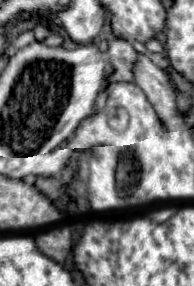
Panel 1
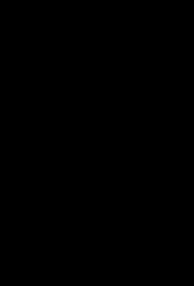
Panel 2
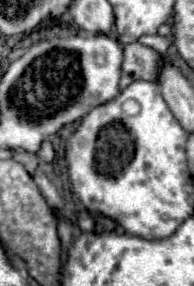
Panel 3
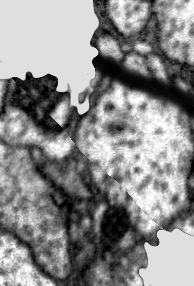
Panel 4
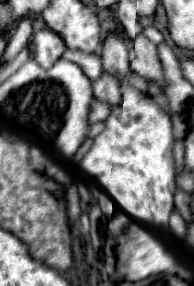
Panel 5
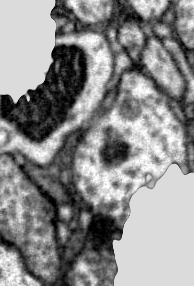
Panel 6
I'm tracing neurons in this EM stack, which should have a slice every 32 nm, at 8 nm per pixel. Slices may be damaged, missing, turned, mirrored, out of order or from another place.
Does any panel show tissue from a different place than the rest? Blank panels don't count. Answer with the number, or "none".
none

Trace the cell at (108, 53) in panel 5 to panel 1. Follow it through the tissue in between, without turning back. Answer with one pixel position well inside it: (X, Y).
(121, 53)

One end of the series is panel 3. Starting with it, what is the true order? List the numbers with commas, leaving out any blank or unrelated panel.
3, 1, 6, 4, 5

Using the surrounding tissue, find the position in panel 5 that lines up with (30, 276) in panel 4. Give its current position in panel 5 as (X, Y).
(28, 272)

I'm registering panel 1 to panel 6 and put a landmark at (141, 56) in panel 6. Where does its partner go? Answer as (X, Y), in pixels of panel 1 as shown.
(129, 66)

